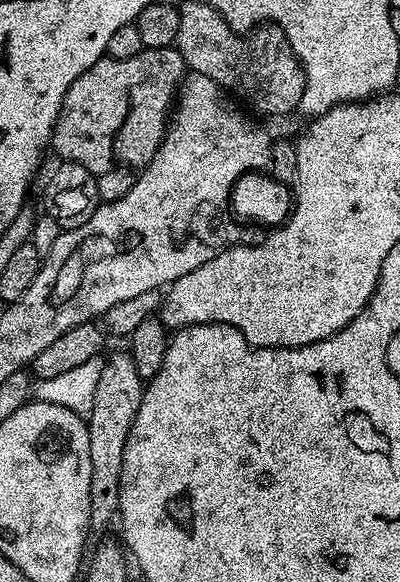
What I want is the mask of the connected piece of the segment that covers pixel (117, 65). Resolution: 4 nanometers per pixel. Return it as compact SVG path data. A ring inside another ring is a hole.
M175 47L144 48L139 55L131 59L115 59L108 55L102 57L87 71L83 71L83 75L75 79L75 83L71 83L53 128L52 152L57 152L62 162L79 163L79 167L87 167L87 171L91 171L94 175L106 173L114 168L115 162L125 167L148 165L155 151L159 151L161 141L165 137L175 94L180 90L186 76L185 60Z

